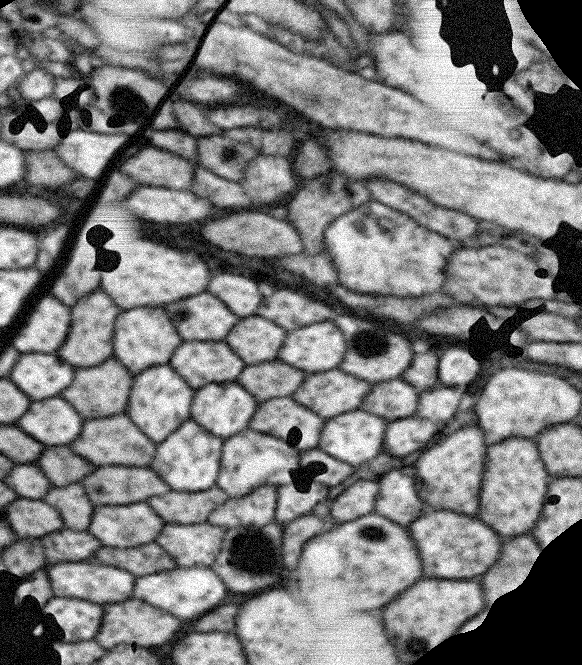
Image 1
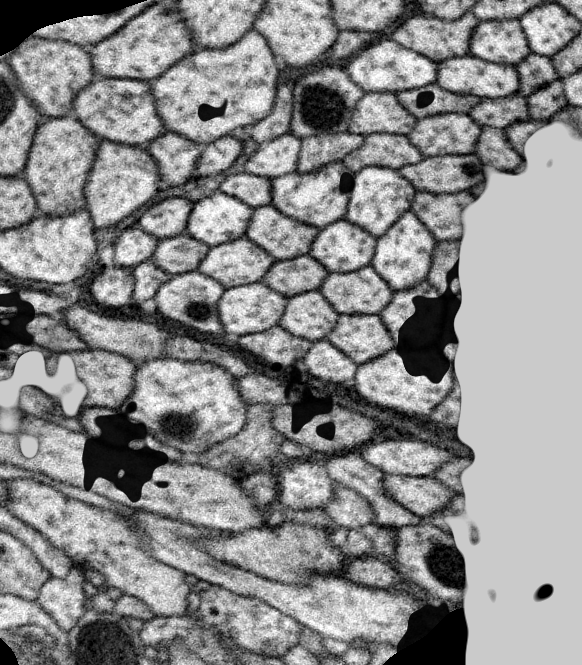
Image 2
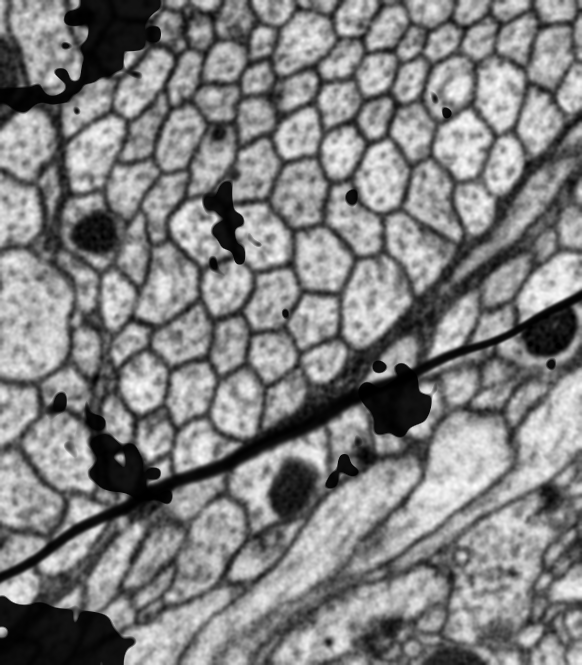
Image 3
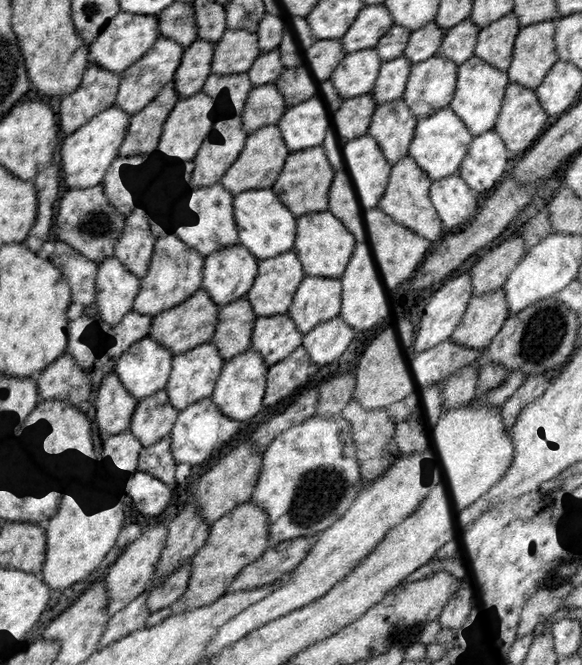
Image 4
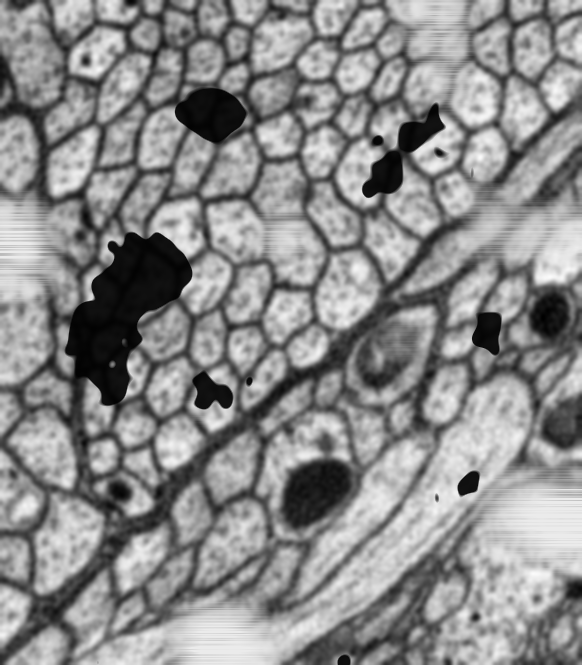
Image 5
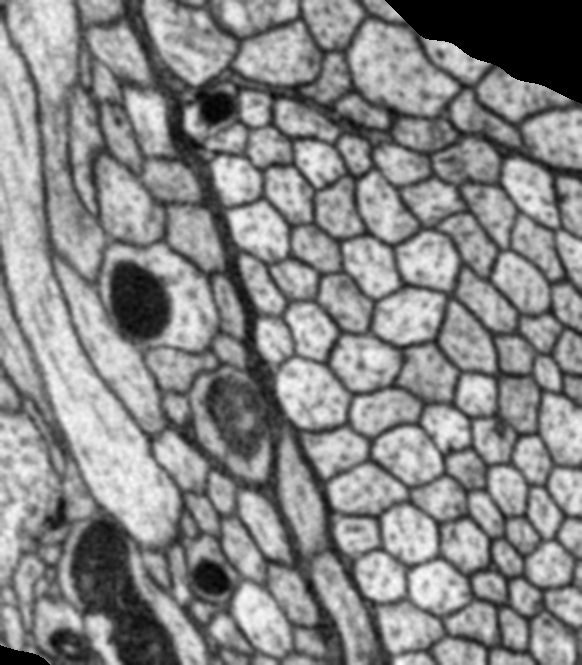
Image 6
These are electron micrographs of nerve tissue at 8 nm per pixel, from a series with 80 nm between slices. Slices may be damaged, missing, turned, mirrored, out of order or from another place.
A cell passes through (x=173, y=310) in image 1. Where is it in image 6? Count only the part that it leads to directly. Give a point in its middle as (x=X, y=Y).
(x=314, y=336)

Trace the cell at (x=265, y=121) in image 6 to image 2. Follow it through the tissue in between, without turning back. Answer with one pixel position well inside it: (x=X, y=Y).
(x=133, y=247)

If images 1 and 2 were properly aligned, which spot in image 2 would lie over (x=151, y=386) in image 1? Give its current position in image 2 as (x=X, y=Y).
(x=416, y=273)

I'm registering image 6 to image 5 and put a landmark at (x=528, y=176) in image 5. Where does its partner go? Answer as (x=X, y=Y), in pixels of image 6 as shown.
(x=342, y=612)

